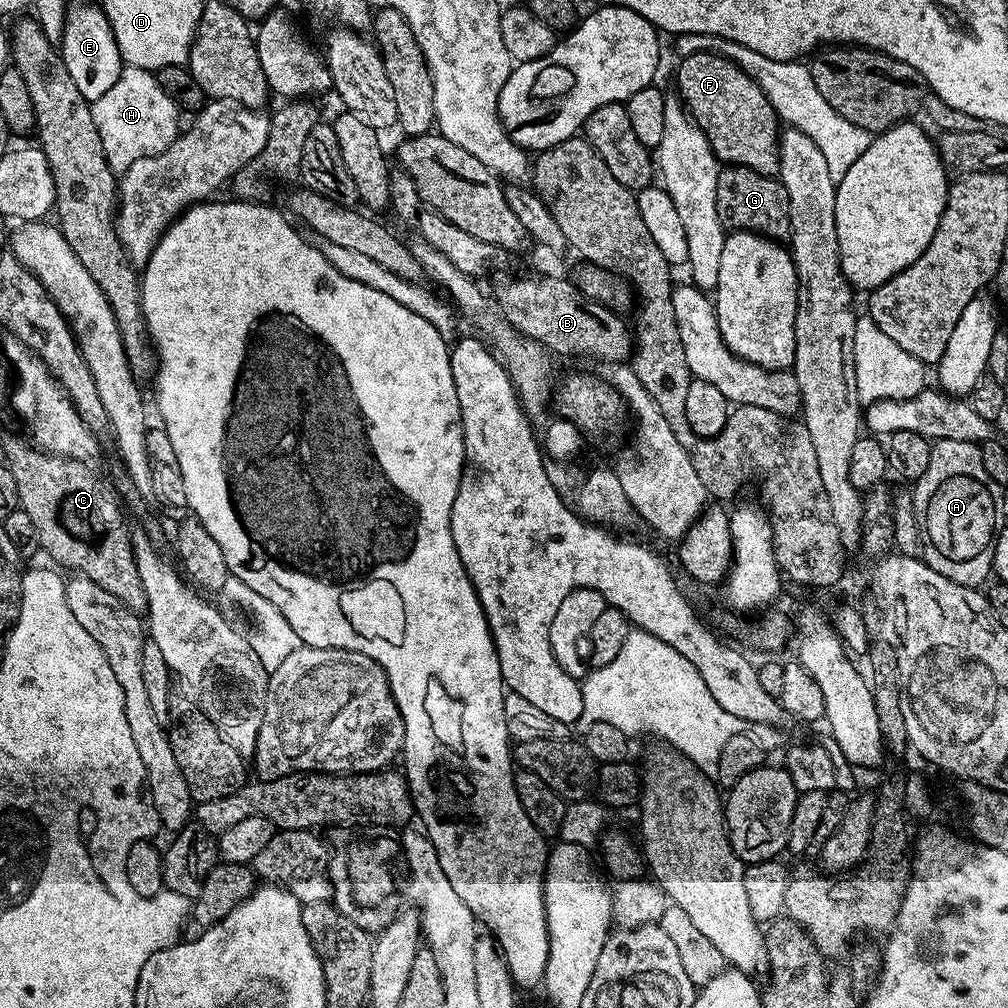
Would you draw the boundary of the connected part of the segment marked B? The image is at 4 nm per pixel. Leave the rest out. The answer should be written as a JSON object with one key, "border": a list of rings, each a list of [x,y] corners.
{"border":[[[500,276],[493,282],[492,290],[495,305],[504,320],[510,322],[524,337],[538,341],[542,347],[547,348],[557,357],[589,356],[592,360],[605,360],[605,365],[611,366],[625,363],[634,351],[634,336],[629,325],[627,328],[620,321],[623,319],[605,304],[599,304],[583,296],[572,284],[571,279],[559,280],[556,276],[530,276],[528,278]]]}

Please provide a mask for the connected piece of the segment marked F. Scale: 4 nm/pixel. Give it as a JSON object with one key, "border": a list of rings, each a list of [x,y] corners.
{"border":[[[695,52],[683,57],[676,68],[676,88],[689,116],[704,131],[710,142],[712,152],[721,165],[737,164],[754,170],[763,176],[776,176],[780,170],[780,133],[781,125],[775,109],[762,89],[749,78],[734,61],[719,56],[717,52]]]}

